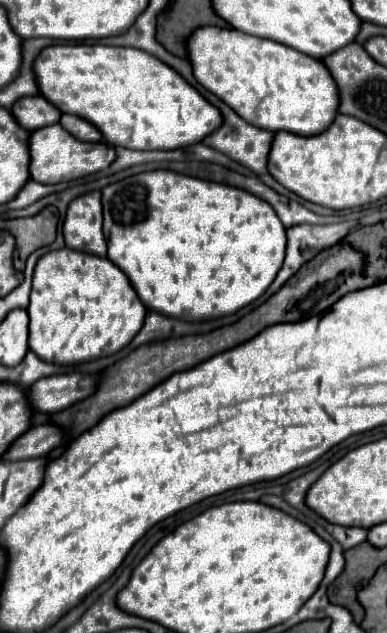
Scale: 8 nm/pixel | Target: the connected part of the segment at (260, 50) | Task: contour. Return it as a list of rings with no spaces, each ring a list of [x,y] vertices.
[[[198,27],[188,39],[188,61],[196,81],[230,105],[244,121],[270,131],[290,131],[296,135],[316,135],[332,123],[336,117],[336,89],[332,89],[332,77],[318,59],[294,51],[270,39],[244,35],[236,29],[224,27]]]

